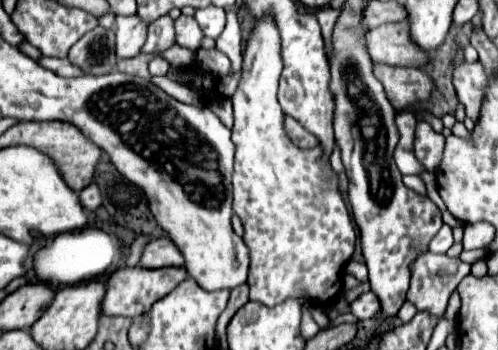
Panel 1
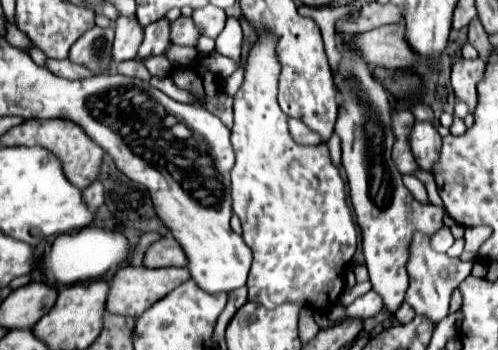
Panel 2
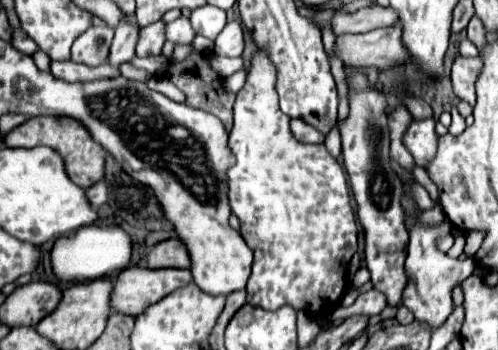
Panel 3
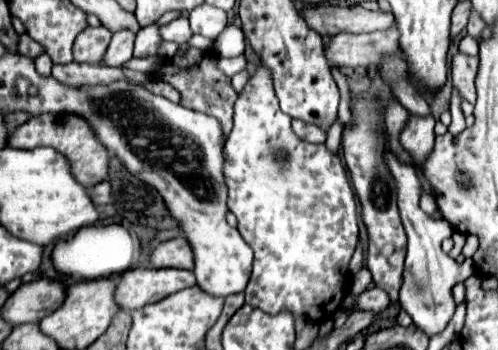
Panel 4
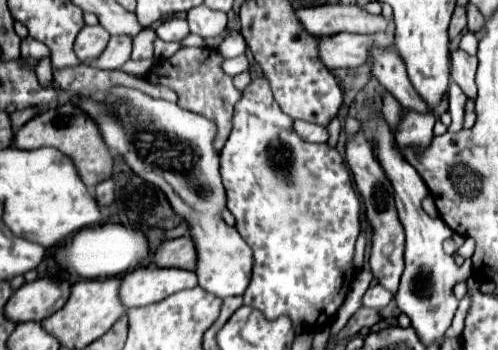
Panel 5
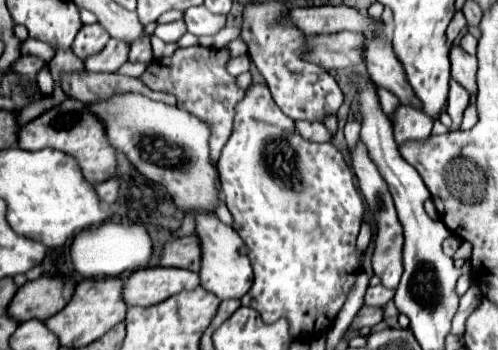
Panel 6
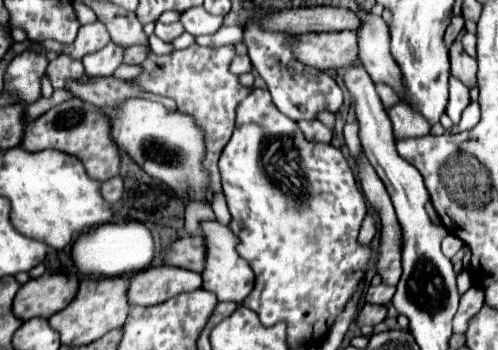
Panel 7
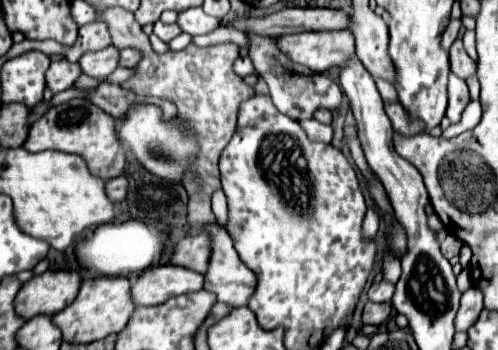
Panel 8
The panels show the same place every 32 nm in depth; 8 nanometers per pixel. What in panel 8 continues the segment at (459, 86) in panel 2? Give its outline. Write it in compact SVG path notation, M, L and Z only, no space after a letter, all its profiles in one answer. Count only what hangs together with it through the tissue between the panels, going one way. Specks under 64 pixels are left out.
M460 36L454 40L454 44L450 48L450 70L462 80L466 80L468 76L472 76L476 72L476 62L466 54Z

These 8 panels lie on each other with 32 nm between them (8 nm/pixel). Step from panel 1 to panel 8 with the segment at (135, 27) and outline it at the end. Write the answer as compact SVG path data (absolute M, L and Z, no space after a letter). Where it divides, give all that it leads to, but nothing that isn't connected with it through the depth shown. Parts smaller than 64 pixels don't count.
M110 46L110 48L104 48L104 50L98 50L98 52L86 52L78 64L80 64L80 70L82 74L88 74L92 78L106 78L108 74L112 74L118 66L118 48Z

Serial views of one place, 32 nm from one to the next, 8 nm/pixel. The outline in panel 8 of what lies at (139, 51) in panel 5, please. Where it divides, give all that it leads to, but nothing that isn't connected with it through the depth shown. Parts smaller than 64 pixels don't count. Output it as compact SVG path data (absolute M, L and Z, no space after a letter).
M124 48L120 50L120 60L118 60L118 66L124 66L124 68L134 68L140 60L140 52L138 50L132 50L132 48Z

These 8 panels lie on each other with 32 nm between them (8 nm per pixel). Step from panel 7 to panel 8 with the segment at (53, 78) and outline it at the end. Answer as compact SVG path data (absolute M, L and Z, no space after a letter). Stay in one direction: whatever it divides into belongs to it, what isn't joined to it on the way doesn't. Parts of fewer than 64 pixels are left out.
M60 60L60 62L50 64L50 68L46 72L46 82L48 82L48 88L52 90L52 94L56 94L56 92L62 92L68 86L72 86L78 76L80 76L78 64L70 64L68 60Z

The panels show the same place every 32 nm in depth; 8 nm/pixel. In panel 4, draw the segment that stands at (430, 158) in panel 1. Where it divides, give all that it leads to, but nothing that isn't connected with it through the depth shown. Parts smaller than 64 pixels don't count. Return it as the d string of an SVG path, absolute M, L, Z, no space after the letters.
M410 114L402 132L400 132L400 146L408 152L412 152L414 158L422 160L424 156L428 156L428 152L432 150L434 144L434 116L416 116Z

